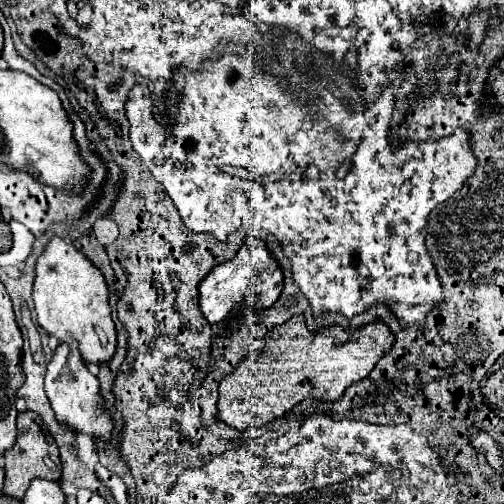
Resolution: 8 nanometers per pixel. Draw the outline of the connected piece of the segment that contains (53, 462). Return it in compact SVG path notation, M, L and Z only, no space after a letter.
M27 410L17 416L17 440L11 450L3 454L3 468L5 468L5 486L3 494L13 498L23 498L29 482L33 478L45 478L45 480L59 480L61 478L61 462L59 462L59 450L53 438L43 434L41 416Z

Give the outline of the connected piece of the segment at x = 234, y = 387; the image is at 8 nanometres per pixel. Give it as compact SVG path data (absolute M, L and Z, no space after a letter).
M293 316L267 332L265 348L257 360L247 362L243 358L231 374L221 378L217 420L237 430L249 430L265 426L307 398L337 402L345 388L371 372L379 356L383 356L391 344L393 334L383 322L373 322L355 330L327 326L319 332L309 332L303 316Z

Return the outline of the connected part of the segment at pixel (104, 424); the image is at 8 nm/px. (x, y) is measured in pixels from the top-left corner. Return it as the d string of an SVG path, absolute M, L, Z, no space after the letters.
M75 340L61 342L53 352L53 358L47 366L47 376L45 376L45 392L47 392L47 398L51 400L57 420L69 426L71 430L85 432L89 436L101 436L103 440L109 440L113 422L111 422L111 416L105 410L101 410L103 398L97 394L97 390L99 390L99 382L87 370L85 360L77 348L77 342Z

